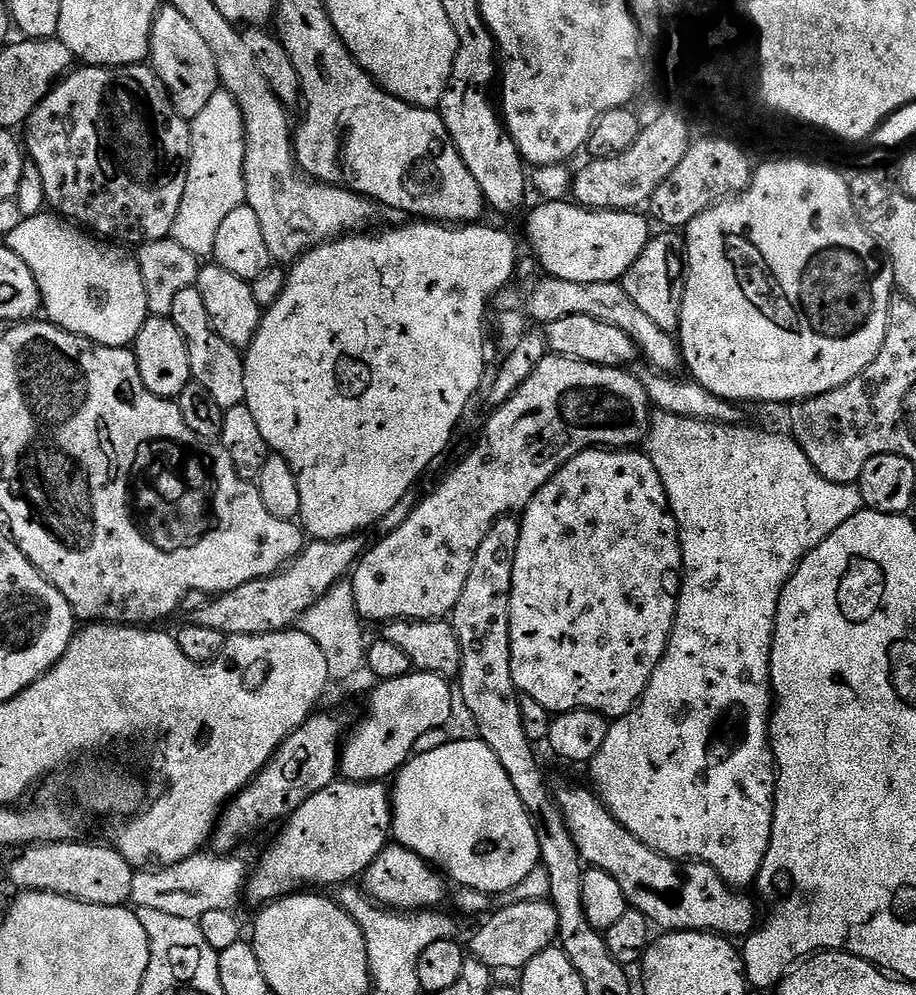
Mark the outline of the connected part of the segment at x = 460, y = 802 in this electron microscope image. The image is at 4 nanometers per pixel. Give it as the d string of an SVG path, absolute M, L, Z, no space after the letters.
M479 738L455 740L453 739L451 742L442 745L442 747L435 748L429 752L413 755L413 760L397 774L396 789L393 787L390 792L392 798L391 835L394 837L395 843L400 844L403 848L408 848L411 852L417 852L423 860L427 860L433 868L443 873L451 883L453 880L456 886L461 889L472 889L487 894L495 894L494 892L511 894L526 878L526 874L533 872L540 864L538 834L534 834L534 826L532 825L530 814L526 810L526 806L522 806L522 798L518 798L518 794L506 774L506 770L502 770L502 762L498 762L494 750L490 750L490 746L486 746L484 741Z

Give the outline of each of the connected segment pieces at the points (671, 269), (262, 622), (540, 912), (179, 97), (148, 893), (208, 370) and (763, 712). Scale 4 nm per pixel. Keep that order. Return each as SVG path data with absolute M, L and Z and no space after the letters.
M660 230L649 239L646 250L638 254L638 262L630 266L622 281L626 294L638 306L638 310L654 321L662 330L676 334L680 330L680 303L684 301L684 277L686 275L686 244L676 230Z
M355 535L347 536L344 540L317 540L309 543L295 560L276 575L265 576L263 580L251 580L234 590L209 599L208 604L202 606L202 610L191 613L191 623L198 626L210 626L210 630L218 630L226 638L229 636L261 636L267 632L283 632L291 629L304 611L310 610L335 583L345 579L355 568L357 560L366 551L366 544L363 544L360 539L359 535Z
M548 900L505 904L505 908L498 910L496 908L484 921L489 920L473 934L470 952L478 962L493 970L499 968L522 970L535 956L542 954L542 950L557 943L558 910L554 910L554 906Z
M164 6L156 14L156 21L152 23L152 37L148 39L150 49L150 64L160 83L164 85L169 100L172 101L174 110L183 120L191 122L195 116L202 114L206 102L210 102L212 95L220 88L220 75L218 66L214 62L214 53L210 46L206 46L206 38L194 30L194 25L178 10Z
M214 852L206 853L196 853L172 867L137 871L131 887L131 903L137 909L157 910L161 911L162 914L171 914L176 918L186 918L197 922L203 914L208 914L213 910L235 911L240 900L243 901L246 892L248 866L234 858L235 856Z
M195 286L180 291L174 297L174 306L170 319L178 326L178 334L186 342L186 354L190 354L190 370L195 384L202 386L220 408L233 408L244 403L246 394L246 378L244 377L244 357L241 349L230 346L226 338L222 338L214 330L210 318L206 314L206 305L202 302L202 294L198 294Z
M661 410L657 411L651 417L648 426L648 435L646 437L646 445L648 444L648 448L646 447L646 455L650 458L650 462L654 462L654 470L658 470L658 478L662 478L662 486L668 495L668 507L672 509L672 513L676 519L676 525L680 528L680 549L682 550L682 558L684 559L680 598L676 601L676 621L668 639L668 649L664 651L664 656L658 662L658 666L654 670L650 682L646 686L644 695L640 697L639 704L629 710L624 716L613 719L609 723L606 742L602 742L602 750L598 750L598 754L593 758L590 765L592 780L596 783L594 785L596 795L603 800L604 805L608 807L609 812L611 812L615 820L626 830L630 830L630 834L634 834L634 838L638 838L642 843L650 846L656 852L661 852L662 855L670 857L671 860L708 864L727 884L731 884L733 889L736 890L747 889L744 888L747 884L748 887L755 885L756 876L760 872L762 862L766 858L766 850L770 846L770 838L772 837L774 802L776 801L776 766L772 758L772 746L768 742L768 717L772 707L772 633L776 630L776 611L780 605L780 595L784 587L788 585L788 580L795 574L796 567L798 567L801 560L812 553L830 534L834 534L834 530L838 530L838 526L842 526L842 522L854 518L854 514L858 514L864 508L864 499L862 498L859 487L856 484L835 484L826 478L822 478L822 474L818 474L814 470L810 458L806 458L806 454L800 449L798 442L792 439L791 435L784 434L784 436L779 436L776 432L759 432L756 428L744 427L740 424L715 424L709 420L695 420L694 418L686 418L685 416L670 414Z

